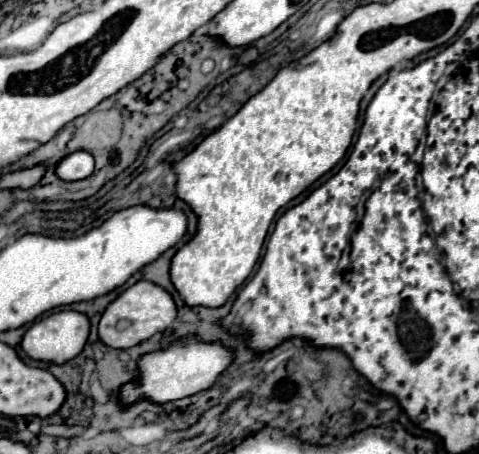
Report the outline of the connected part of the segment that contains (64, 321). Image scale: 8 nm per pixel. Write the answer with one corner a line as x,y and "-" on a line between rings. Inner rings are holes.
61,310
55,314
49,314
41,320
37,320
25,334
21,340
21,348
25,350
25,354
33,360
43,360
43,362
55,362
55,364
63,364
71,358
75,358
87,340
89,334
89,318
81,312
75,310

